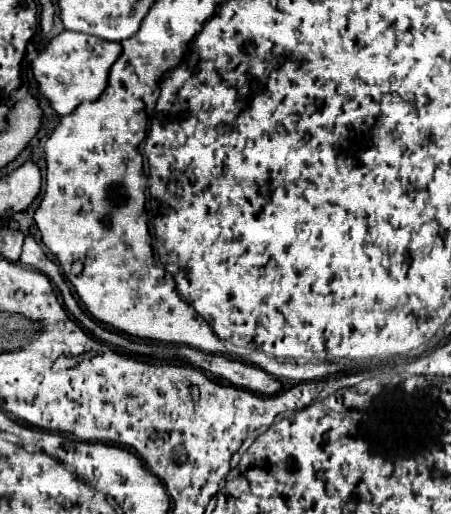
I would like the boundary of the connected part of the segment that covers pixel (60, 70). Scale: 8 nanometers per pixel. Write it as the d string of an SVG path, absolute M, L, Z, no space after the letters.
M64 30L62 34L54 36L32 62L38 92L50 102L50 106L58 116L66 116L78 104L96 100L104 92L110 66L118 60L120 54L122 46L118 42L108 42L102 38L92 38L88 34L76 34Z

